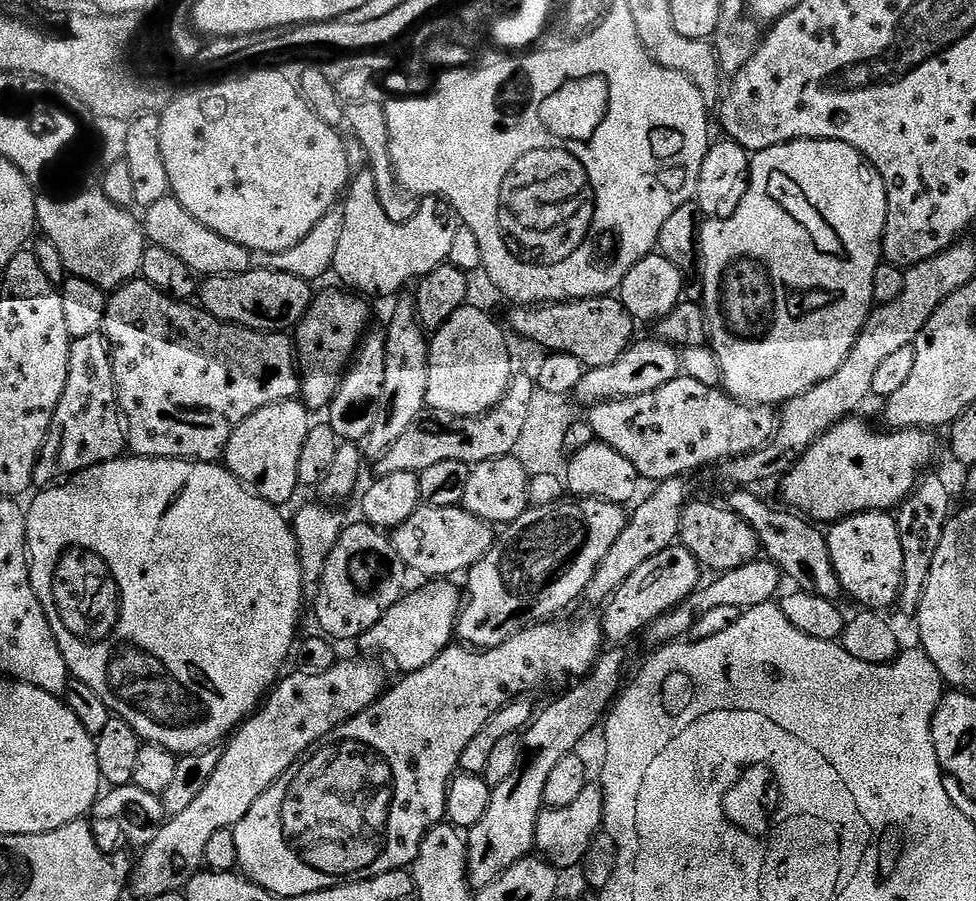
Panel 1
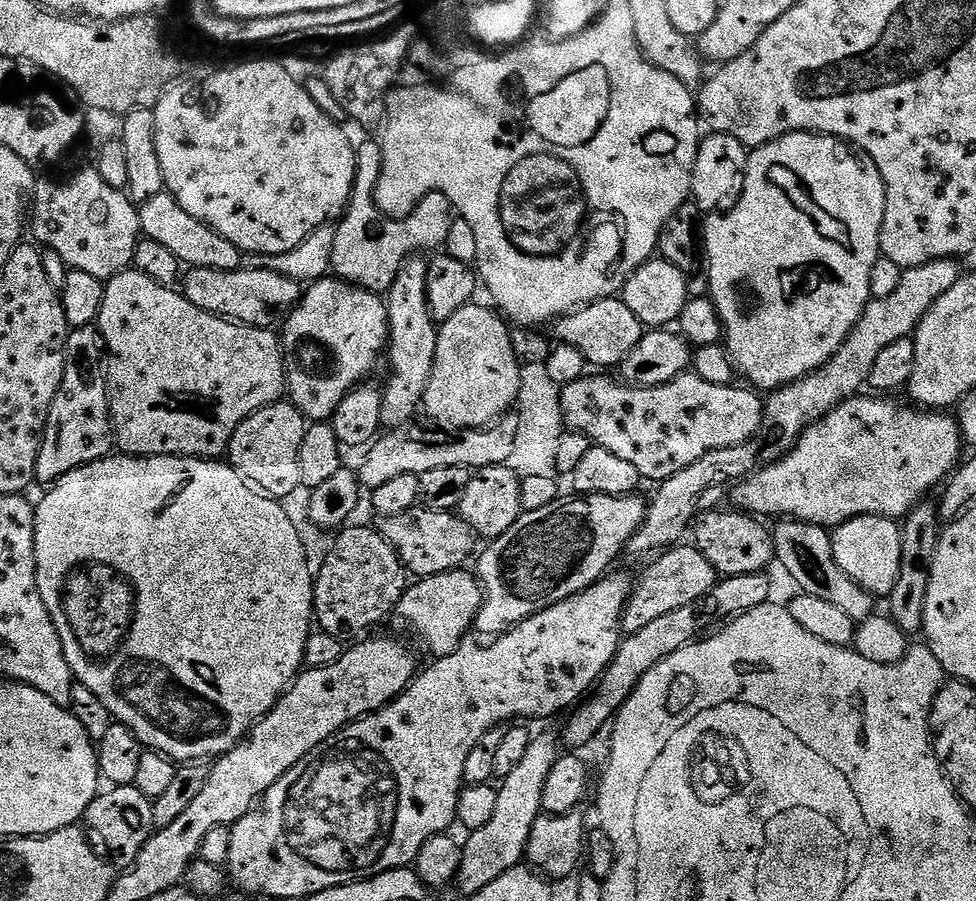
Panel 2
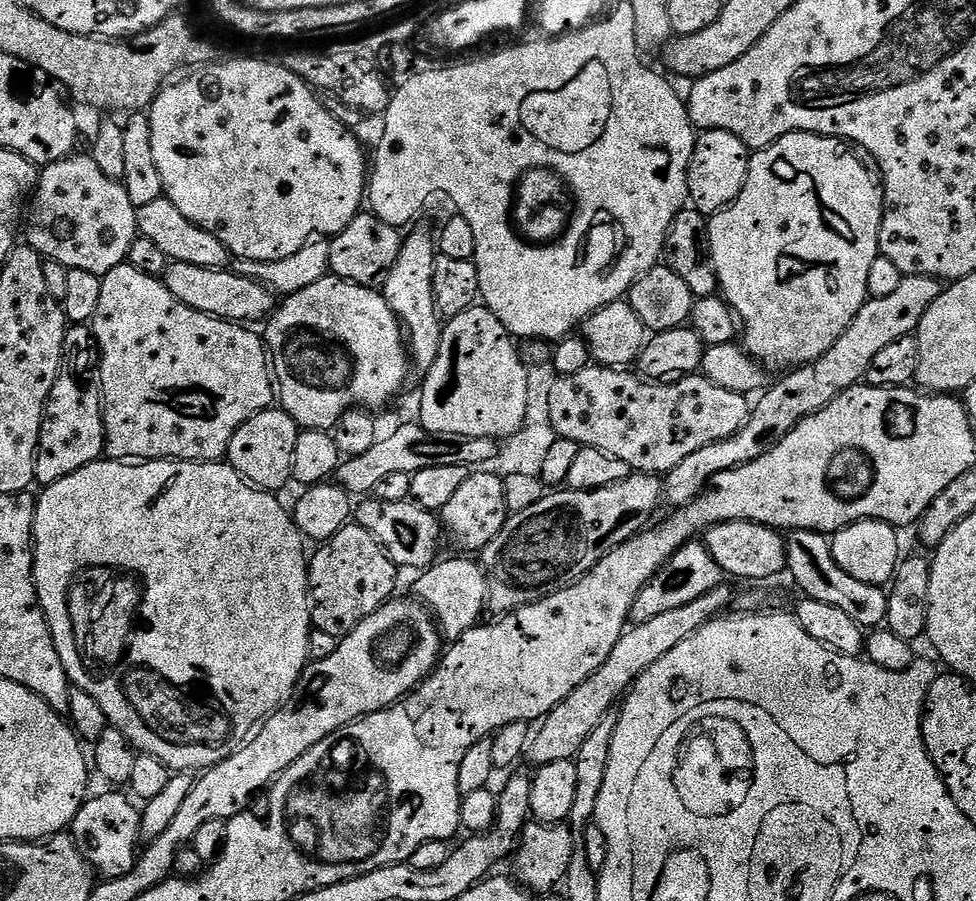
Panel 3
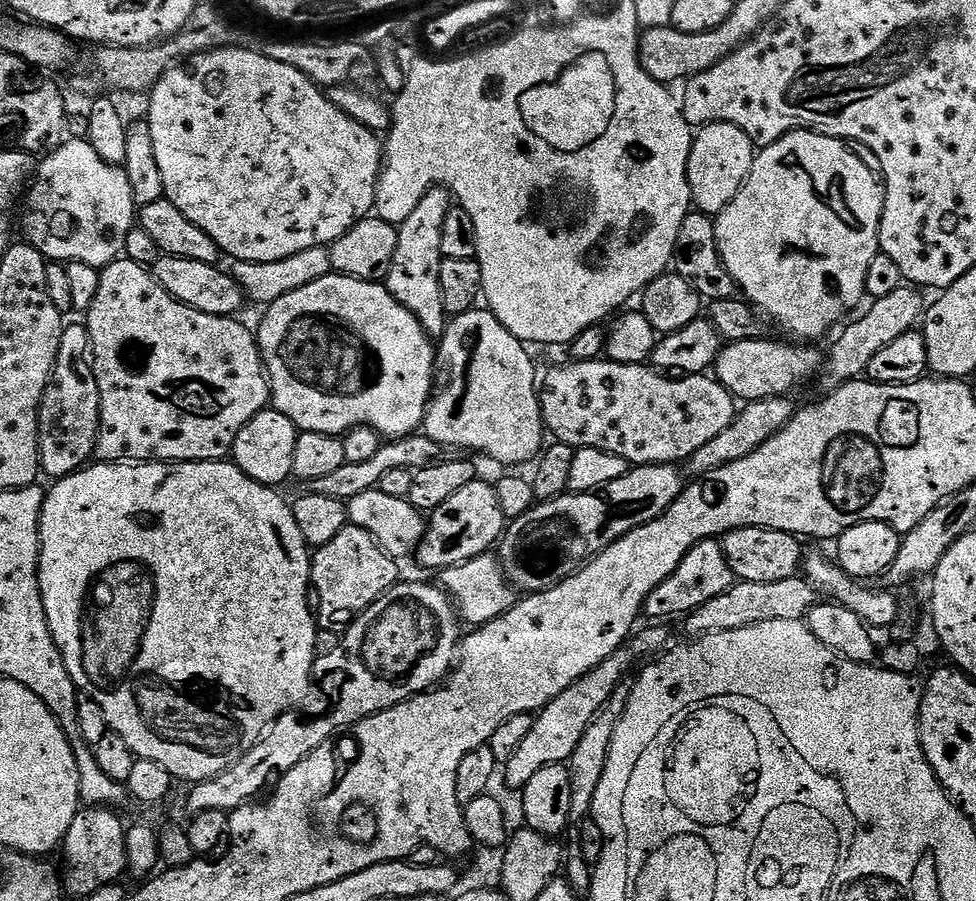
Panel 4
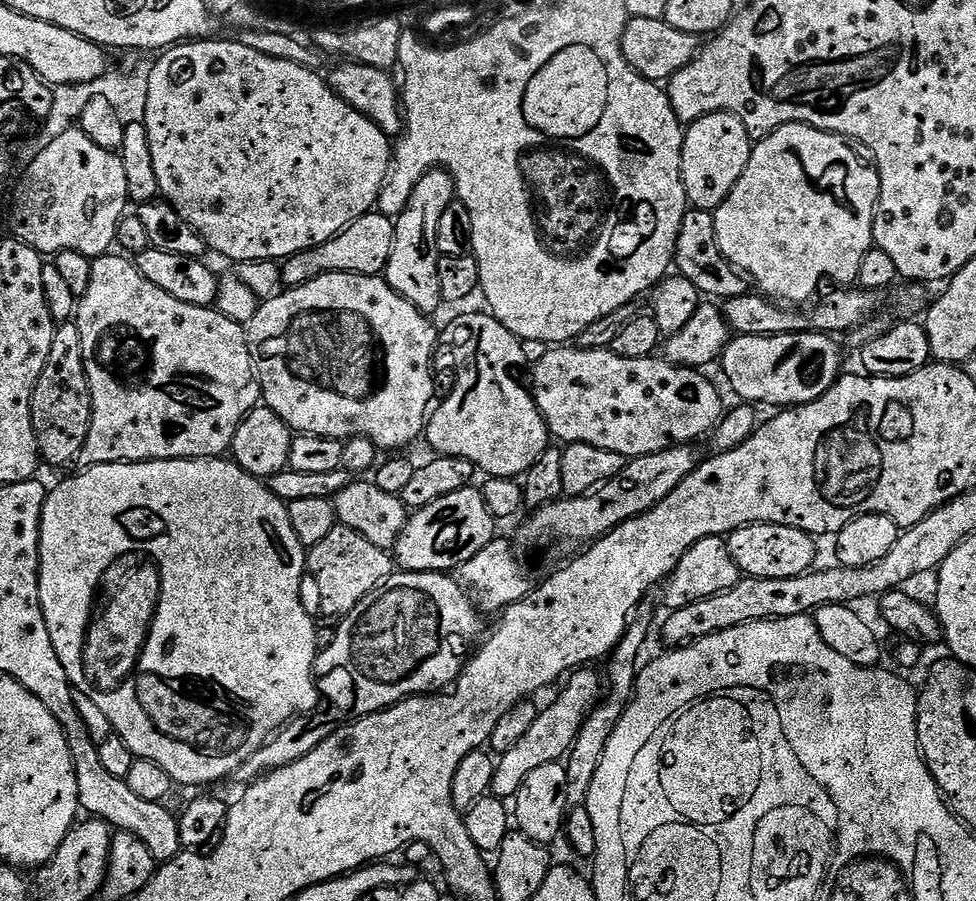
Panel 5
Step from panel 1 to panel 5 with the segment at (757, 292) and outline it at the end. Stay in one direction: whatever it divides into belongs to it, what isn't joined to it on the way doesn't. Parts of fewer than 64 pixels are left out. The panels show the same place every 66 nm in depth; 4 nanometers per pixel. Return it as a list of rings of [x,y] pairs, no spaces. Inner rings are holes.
[[[787,124],[774,130],[769,136],[755,141],[750,162],[746,162],[746,170],[742,170],[742,178],[730,190],[730,194],[716,208],[716,237],[718,246],[725,258],[732,263],[732,267],[739,270],[753,285],[756,284],[761,293],[769,300],[783,302],[788,306],[804,306],[808,299],[820,288],[824,279],[833,280],[833,285],[848,286],[853,283],[858,274],[858,266],[862,266],[862,258],[874,246],[872,227],[876,221],[876,206],[880,203],[880,174],[871,163],[860,161],[861,153],[855,152],[853,145],[845,137],[824,132],[820,128],[811,128],[808,124]]]

